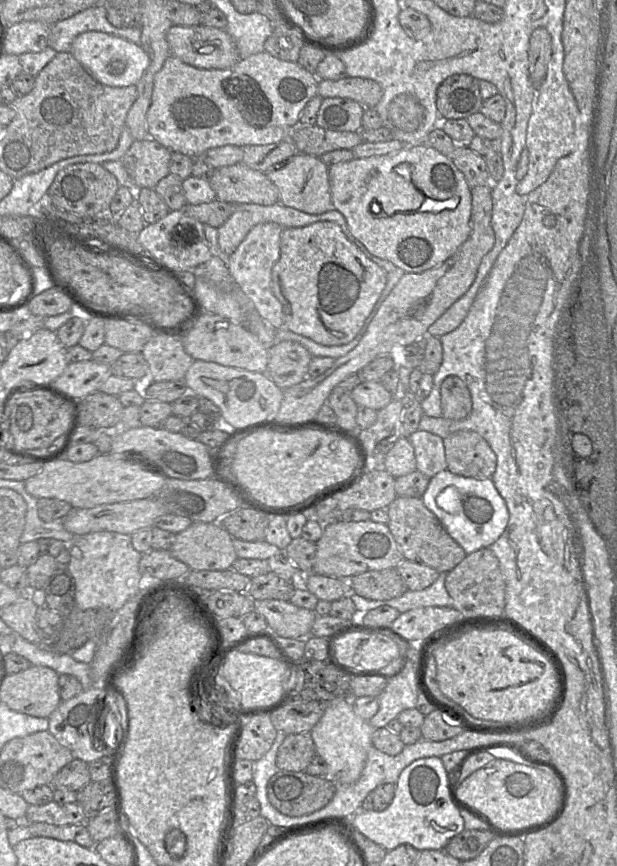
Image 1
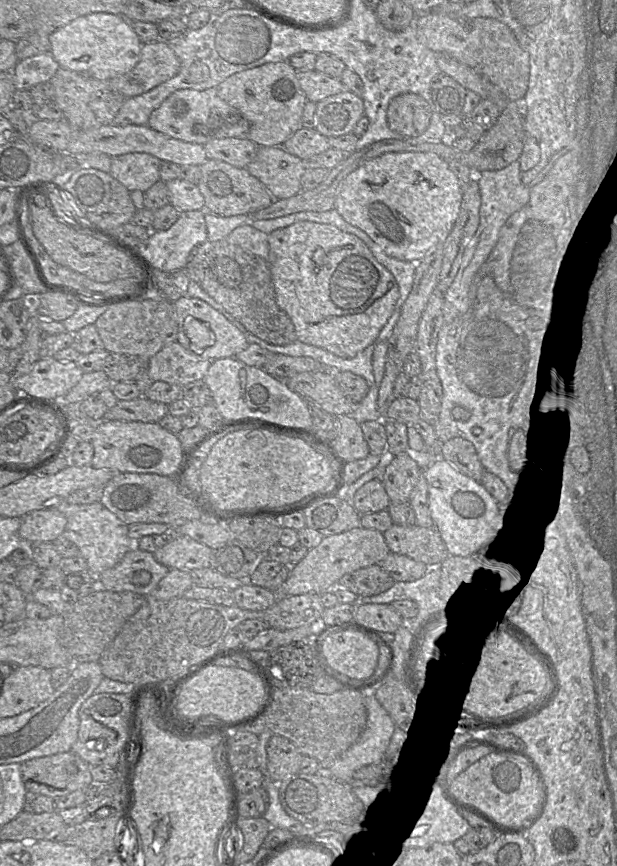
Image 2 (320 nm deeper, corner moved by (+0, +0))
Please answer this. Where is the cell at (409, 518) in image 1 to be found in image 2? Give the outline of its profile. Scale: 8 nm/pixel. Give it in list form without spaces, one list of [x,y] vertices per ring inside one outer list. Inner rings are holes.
[[[393,524],[383,534],[391,553],[407,556],[428,567],[437,567],[450,556],[435,526]]]

